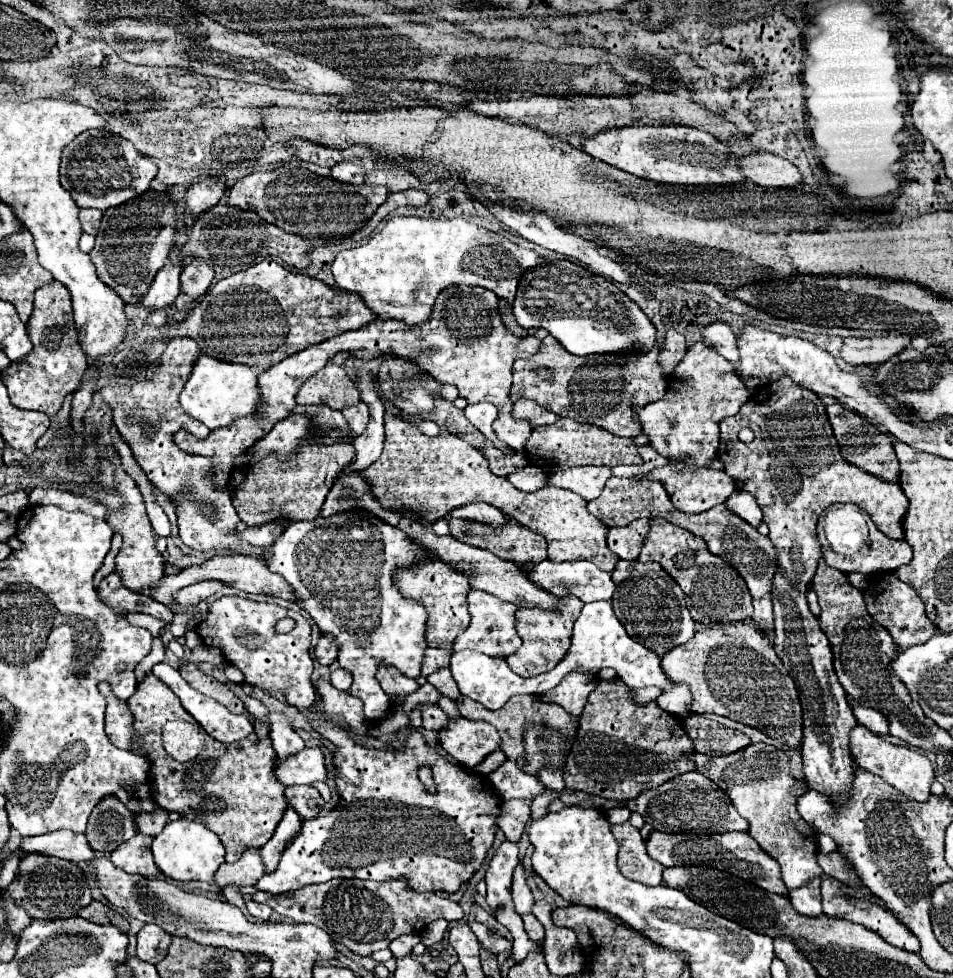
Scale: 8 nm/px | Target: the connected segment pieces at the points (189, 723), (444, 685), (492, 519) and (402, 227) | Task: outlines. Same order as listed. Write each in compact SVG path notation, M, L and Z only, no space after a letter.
M147 674L137 684L137 690L127 700L127 706L129 712L133 714L133 728L135 728L131 750L135 754L145 754L149 758L151 786L153 792L157 792L155 802L163 810L179 812L181 816L197 820L205 824L209 830L213 830L227 850L225 862L235 862L247 848L261 848L271 840L277 824L281 822L289 806L283 796L285 790L283 784L279 784L273 778L275 750L271 746L271 738L259 738L253 732L247 738L233 744L221 744L213 740L203 732L203 728L195 722L195 719L185 712L173 690L153 674Z
M443 668L441 672L435 672L433 676L429 676L427 682L433 684L443 696L447 696L447 698L451 698L455 702L459 700L459 688L457 688L457 684L455 684L455 680L453 680L453 676L451 676L451 672L447 668Z
M485 502L461 506L461 508L453 510L451 516L465 518L465 520L477 520L481 524L493 524L493 528L499 528L501 524L505 524L503 512L497 510L497 508L493 508L493 506L489 506L489 504L485 504Z
M391 218L385 228L363 246L343 250L333 262L335 290L353 292L381 320L403 320L409 326L431 318L437 296L449 286L481 286L509 304L515 298L521 274L543 262L527 248L513 244L507 236L489 232L469 220Z

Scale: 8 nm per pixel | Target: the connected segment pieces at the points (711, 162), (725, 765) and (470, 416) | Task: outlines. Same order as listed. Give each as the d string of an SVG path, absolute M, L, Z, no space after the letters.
M633 124L633 126L625 126L625 128L611 128L611 130L603 130L597 132L595 136L587 138L581 144L581 150L585 150L589 156L611 164L623 172L635 174L639 178L645 180L653 180L653 182L665 182L665 184L735 184L735 182L743 182L745 178L741 176L739 168L737 168L737 158L733 154L727 152L727 144L715 140L711 134L697 130L697 128L687 128L687 126L645 126L645 124Z
M751 744L745 750L739 750L739 752L727 754L727 756L707 756L707 754L693 752L693 762L697 766L697 772L705 774L705 778L715 782L721 790L725 790L725 794L735 804L737 812L749 822L751 838L757 840L757 844L781 864L783 882L789 890L795 890L795 888L807 884L815 876L823 876L821 868L817 864L817 840L815 840L817 834L807 822L801 820L801 816L795 808L797 796L793 796L791 790L797 784L797 780L789 772L789 758L785 752L775 750L773 746L765 746L765 744Z
M489 402L473 404L471 408L467 408L467 410L463 410L463 412L465 412L465 418L467 418L481 434L485 434L489 440L493 440L493 444L495 444L497 448L501 448L503 452L511 452L511 448L509 448L505 442L501 442L501 440L495 436L493 428L491 428L493 420L497 418L497 408L493 408L493 404L489 404Z

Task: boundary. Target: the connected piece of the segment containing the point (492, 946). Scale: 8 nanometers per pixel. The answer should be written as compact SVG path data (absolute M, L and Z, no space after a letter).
M471 922L469 926L471 926L471 930L473 930L475 936L477 936L477 940L481 942L481 946L483 946L485 950L489 950L491 954L499 954L499 952L511 954L511 944L509 944L509 940L505 940L505 938L501 938L501 936L498 935L492 936L489 928L487 928L485 924Z

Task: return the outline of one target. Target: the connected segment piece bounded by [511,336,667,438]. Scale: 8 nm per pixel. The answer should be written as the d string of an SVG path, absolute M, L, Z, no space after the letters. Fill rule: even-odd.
M553 336L541 340L541 348L529 360L517 360L513 366L513 386L511 400L529 398L541 408L551 410L557 416L569 416L577 422L587 422L601 426L615 436L635 438L641 434L639 410L651 402L661 400L667 390L667 380L663 378L661 364L657 362L659 346L647 354L593 354L593 356L573 356L569 354ZM535 366L545 366L553 372L553 380L537 378Z

